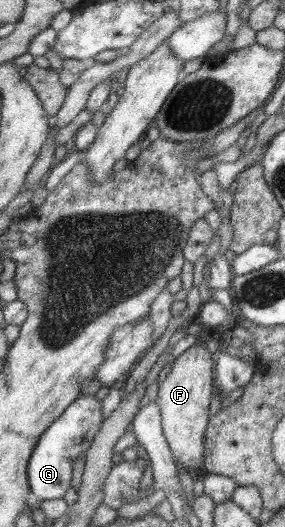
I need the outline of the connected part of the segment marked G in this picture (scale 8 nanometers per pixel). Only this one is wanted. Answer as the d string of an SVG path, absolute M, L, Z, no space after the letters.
M77 396L38 438L26 471L29 491L38 500L62 499L65 491L70 488L73 459L89 449L102 423L100 402L95 396Z

